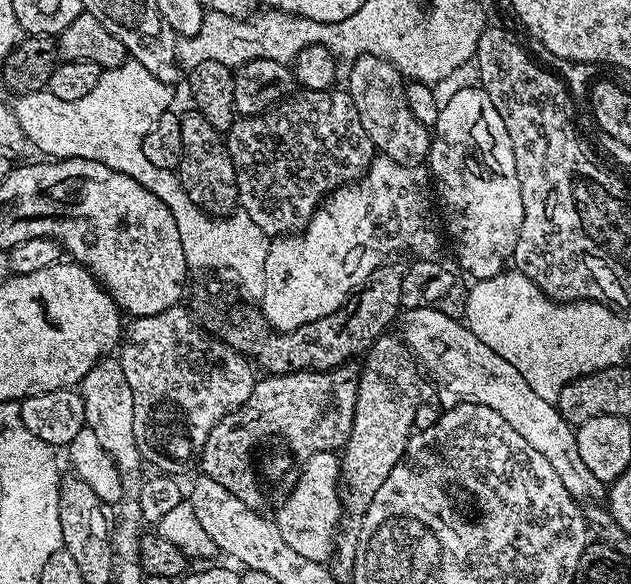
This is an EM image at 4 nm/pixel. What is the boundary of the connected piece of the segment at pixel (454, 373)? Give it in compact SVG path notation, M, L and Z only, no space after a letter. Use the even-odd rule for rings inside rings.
M425 303L405 308L399 314L399 325L399 336L404 338L405 345L417 362L425 370L428 368L432 372L433 379L449 385L456 396L454 398L490 407L502 415L534 450L542 454L550 467L558 471L558 479L562 479L565 493L575 497L580 503L600 503L605 500L605 482L594 479L594 475L590 475L586 468L586 463L582 463L575 428L569 425L553 402L542 399L542 395L530 388L530 383L522 379L518 367L506 363L506 359L502 359L498 351L490 351L490 347L486 347L486 343L482 343L482 339L478 339L478 335L474 335L474 331L470 331L463 320Z

